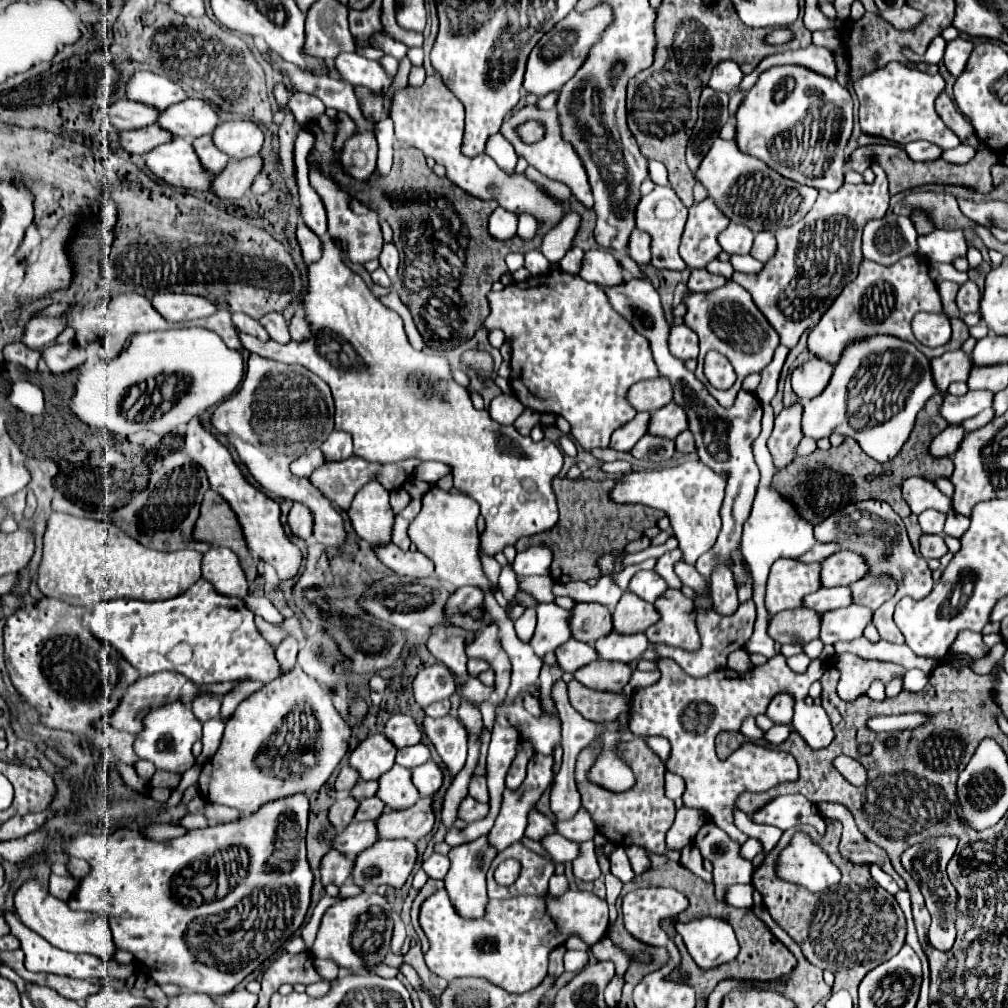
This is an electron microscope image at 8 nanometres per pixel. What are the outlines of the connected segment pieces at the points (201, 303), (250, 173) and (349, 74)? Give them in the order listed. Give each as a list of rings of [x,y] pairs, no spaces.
[[[158,293],[152,297],[152,307],[172,323],[192,321],[200,317],[210,317],[216,313],[216,307],[202,297],[178,295],[178,293]]]
[[[246,157],[240,161],[230,161],[224,171],[214,175],[212,193],[220,199],[240,199],[252,185],[254,177],[262,169],[262,157]]]
[[[342,53],[334,59],[334,69],[352,87],[362,85],[370,91],[384,93],[392,85],[392,77],[380,67],[378,61],[368,61],[356,53]]]

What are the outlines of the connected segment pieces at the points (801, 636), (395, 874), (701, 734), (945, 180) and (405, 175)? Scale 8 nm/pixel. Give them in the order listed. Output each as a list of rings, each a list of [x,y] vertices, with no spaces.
[[[798,607],[780,611],[768,619],[768,635],[776,643],[806,643],[818,637],[818,613]]]
[[[378,839],[372,847],[364,849],[352,869],[352,883],[358,885],[362,891],[370,891],[378,885],[390,885],[390,887],[402,887],[412,873],[416,863],[416,845],[408,839]]]
[[[782,655],[766,661],[764,665],[752,667],[746,673],[732,673],[728,669],[712,671],[706,677],[690,677],[672,659],[656,661],[662,677],[658,683],[644,687],[632,695],[630,707],[630,729],[634,735],[662,735],[670,741],[672,751],[666,769],[680,775],[686,781],[682,795],[686,807],[708,811],[710,819],[730,835],[732,841],[744,843],[748,835],[738,831],[732,821],[734,799],[742,791],[766,791],[778,781],[796,781],[798,765],[790,753],[782,751],[758,751],[756,745],[746,743],[734,751],[726,761],[720,761],[714,751],[714,739],[720,731],[740,731],[746,717],[756,717],[766,711],[768,703],[778,693],[790,693],[794,697],[794,729],[814,749],[826,747],[832,741],[830,719],[821,705],[807,705],[804,702],[806,687],[822,677],[826,665],[812,661],[804,673],[794,673],[786,665]]]
[[[864,145],[864,147],[858,147],[850,159],[846,161],[846,165],[850,169],[854,169],[856,173],[864,173],[864,169],[868,169],[868,159],[866,155],[868,153],[876,153],[878,159],[884,161],[884,171],[888,173],[888,181],[890,181],[890,195],[894,193],[900,193],[900,191],[906,191],[906,189],[912,189],[912,187],[922,187],[922,185],[928,185],[928,183],[942,183],[942,185],[962,185],[962,187],[972,187],[974,191],[980,191],[980,193],[990,193],[992,191],[992,177],[990,177],[990,167],[996,163],[996,155],[992,151],[986,151],[986,147],[978,149],[974,159],[970,159],[968,163],[964,165],[952,165],[952,163],[946,163],[942,159],[934,159],[934,161],[924,161],[924,163],[914,163],[906,151],[902,147],[896,147],[896,145]]]
[[[323,114],[305,128],[315,136],[308,161],[312,161],[312,165],[318,163],[320,169],[330,175],[342,191],[350,193],[362,205],[378,215],[386,215],[386,221],[394,231],[394,245],[400,251],[398,279],[392,289],[410,309],[426,347],[450,351],[464,343],[468,333],[472,339],[490,313],[486,295],[492,283],[508,271],[504,257],[508,253],[526,253],[536,249],[542,241],[542,235],[536,235],[534,241],[522,241],[520,237],[514,237],[510,243],[498,243],[496,239],[490,239],[486,231],[486,219],[498,205],[474,199],[450,183],[450,179],[438,177],[432,169],[428,169],[422,151],[406,143],[394,141],[394,165],[386,177],[372,175],[366,183],[352,181],[340,169],[338,161],[330,163],[336,124]]]

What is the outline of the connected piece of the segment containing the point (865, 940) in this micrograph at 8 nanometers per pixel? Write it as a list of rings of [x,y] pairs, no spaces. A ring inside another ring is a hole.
[[[826,819],[826,823],[828,823],[828,829],[824,836],[820,836],[810,825],[791,828],[790,838],[781,838],[778,845],[766,857],[764,864],[754,873],[752,885],[762,895],[762,901],[766,905],[766,909],[770,911],[772,919],[802,947],[804,957],[808,961],[818,957],[820,961],[816,961],[818,963],[816,967],[834,971],[836,981],[834,981],[832,991],[846,989],[856,1001],[858,983],[862,981],[862,977],[876,965],[894,957],[902,949],[904,937],[906,937],[906,919],[904,919],[898,903],[894,901],[894,897],[890,893],[886,893],[870,877],[866,863],[854,865],[854,863],[848,863],[842,859],[842,855],[838,853],[838,839],[842,833],[842,825],[832,819]],[[800,831],[807,832],[812,840],[828,854],[830,861],[838,865],[838,869],[842,873],[840,883],[830,887],[824,893],[812,894],[806,888],[792,885],[776,875],[775,867],[778,855],[790,844],[794,834]],[[822,943],[824,943],[824,953],[816,953],[816,947]]]

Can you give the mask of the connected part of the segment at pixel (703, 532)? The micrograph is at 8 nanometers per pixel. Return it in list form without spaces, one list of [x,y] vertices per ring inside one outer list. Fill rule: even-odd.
[[[688,461],[672,469],[622,475],[620,479],[616,479],[608,497],[614,503],[624,505],[640,503],[654,509],[662,509],[670,517],[670,525],[678,539],[678,549],[682,551],[682,561],[694,565],[696,559],[702,553],[706,553],[714,545],[714,539],[718,537],[724,487],[726,487],[724,475],[716,475],[702,461]]]

